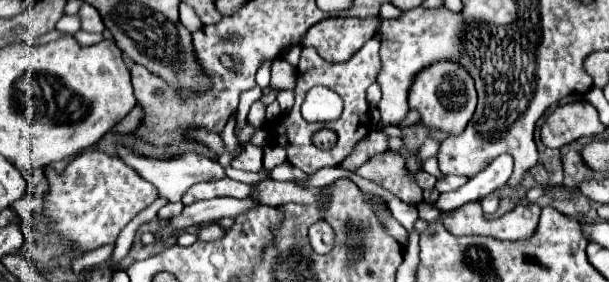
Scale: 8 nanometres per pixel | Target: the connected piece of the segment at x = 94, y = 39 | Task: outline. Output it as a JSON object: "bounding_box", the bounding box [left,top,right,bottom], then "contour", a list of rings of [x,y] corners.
{"bounding_box":[74,30,102,46],"contour":[[[78,30],[78,32],[74,34],[74,38],[76,38],[76,42],[78,42],[80,46],[90,46],[90,44],[98,44],[98,42],[102,40],[102,34],[90,34],[90,32]]]}

